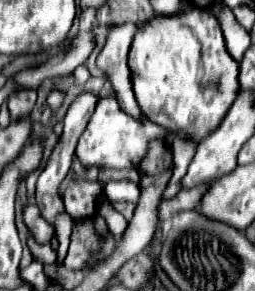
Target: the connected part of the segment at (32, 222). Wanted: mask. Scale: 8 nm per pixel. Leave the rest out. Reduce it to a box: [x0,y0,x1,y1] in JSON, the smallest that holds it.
[23,204,53,244]

